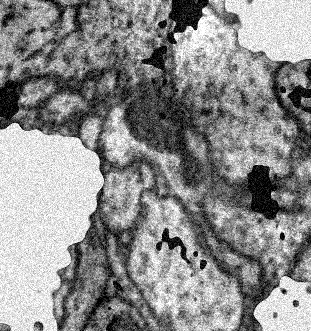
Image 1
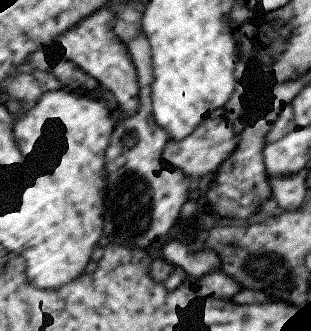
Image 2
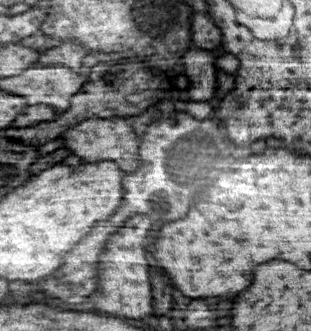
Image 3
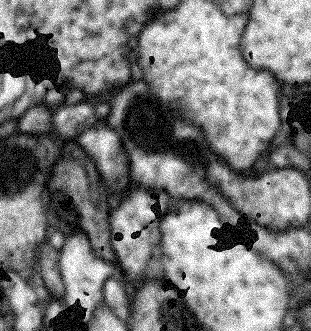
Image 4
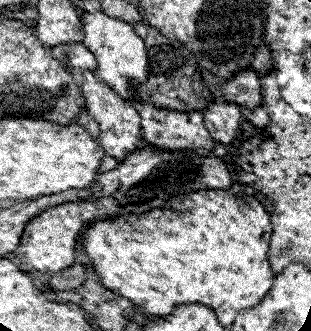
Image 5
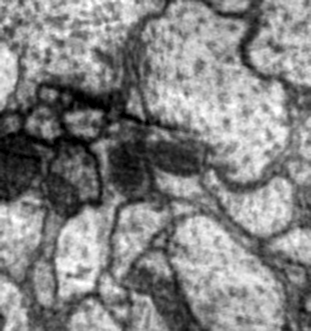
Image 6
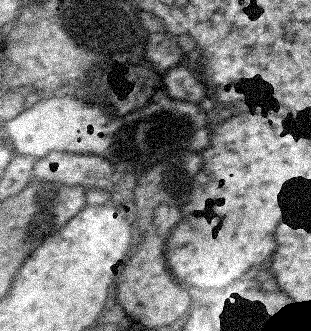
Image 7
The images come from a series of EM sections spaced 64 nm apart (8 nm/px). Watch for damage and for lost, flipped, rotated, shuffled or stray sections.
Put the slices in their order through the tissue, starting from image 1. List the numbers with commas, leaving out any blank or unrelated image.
1, 2, 3, 4, 5, 6, 7

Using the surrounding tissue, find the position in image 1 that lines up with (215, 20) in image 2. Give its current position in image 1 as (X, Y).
(177, 328)

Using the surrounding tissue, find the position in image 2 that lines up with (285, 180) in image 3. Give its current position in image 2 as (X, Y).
(57, 254)

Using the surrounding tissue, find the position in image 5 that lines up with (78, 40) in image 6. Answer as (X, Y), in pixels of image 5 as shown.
(288, 164)

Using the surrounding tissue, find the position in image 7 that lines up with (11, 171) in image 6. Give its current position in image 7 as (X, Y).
(99, 31)

